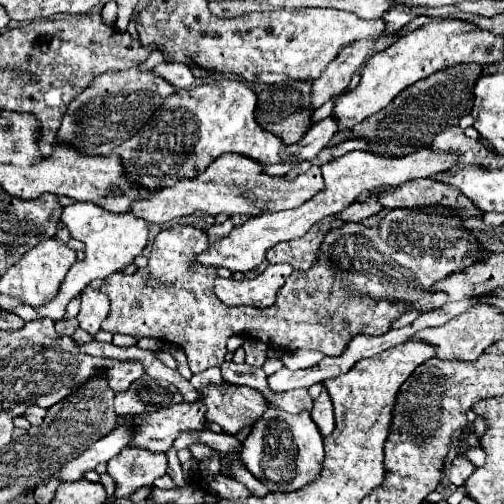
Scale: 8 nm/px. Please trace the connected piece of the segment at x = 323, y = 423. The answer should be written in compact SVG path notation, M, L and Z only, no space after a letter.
M322 390L318 400L314 400L312 418L324 436L328 436L334 430L334 410L332 410L332 400L328 396L328 390Z

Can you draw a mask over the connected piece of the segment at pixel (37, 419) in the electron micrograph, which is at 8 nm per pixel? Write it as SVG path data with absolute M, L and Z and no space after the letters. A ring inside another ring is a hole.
M30 406L30 408L24 412L24 418L26 418L26 420L32 424L32 426L40 424L44 416L46 416L46 410L42 410L40 406Z

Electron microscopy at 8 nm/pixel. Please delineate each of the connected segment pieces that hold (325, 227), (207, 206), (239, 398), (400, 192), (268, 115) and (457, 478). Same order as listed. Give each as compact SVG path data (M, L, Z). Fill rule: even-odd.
M324 218L322 222L314 224L304 236L290 240L290 242L280 242L278 246L270 248L266 252L266 260L272 264L288 262L296 270L308 270L314 264L314 260L318 258L318 246L320 246L324 234L334 226L342 226L342 220Z
M222 154L222 158L216 158L204 172L200 172L196 178L180 178L176 186L172 188L162 188L154 192L146 200L136 200L132 206L132 214L138 218L144 218L154 224L164 224L180 216L188 214L220 214L226 212L228 216L232 214L246 214L250 216L250 206L242 202L242 198L258 198L258 202L268 200L270 202L270 212L276 210L288 210L288 208L298 208L314 194L324 190L324 178L318 166L312 166L308 172L292 178L286 176L270 176L264 172L264 166L252 158L240 156L240 154Z
M230 382L206 386L202 404L206 406L206 418L220 424L226 434L236 434L242 426L254 424L266 410L264 396L258 390Z
M418 178L414 182L396 186L390 192L382 192L380 202L384 208L418 208L430 204L442 204L454 208L460 216L466 218L482 214L466 196L462 196L450 184L432 178Z
M288 80L282 84L272 84L266 86L260 94L258 94L258 110L256 110L256 118L260 122L260 126L264 126L264 130L270 130L272 134L278 134L278 138L282 138L282 142L286 144L296 144L298 140L302 140L302 136L310 130L312 126L312 94L310 94L312 82L310 80Z
M458 454L454 460L452 460L452 466L448 470L448 480L456 486L462 486L466 482L466 478L476 470L476 466L464 456L464 454Z

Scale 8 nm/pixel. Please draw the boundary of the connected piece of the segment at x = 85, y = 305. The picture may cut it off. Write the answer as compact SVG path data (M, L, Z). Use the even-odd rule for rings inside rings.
M86 286L80 296L82 296L82 308L78 314L80 328L86 330L88 334L96 334L100 330L102 320L110 312L110 298L106 298L104 292L92 286Z

